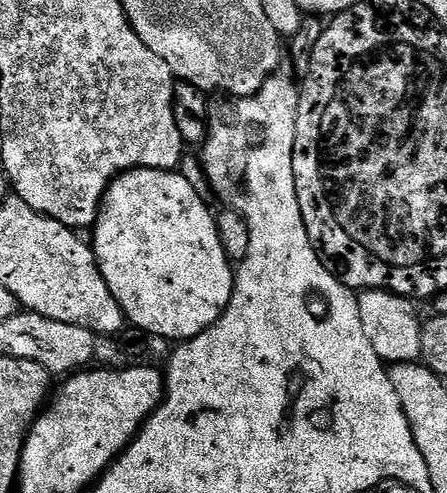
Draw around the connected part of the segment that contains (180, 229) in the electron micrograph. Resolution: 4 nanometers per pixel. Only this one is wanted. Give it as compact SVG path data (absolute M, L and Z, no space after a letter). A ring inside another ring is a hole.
M128 170L114 178L105 193L101 213L91 230L93 254L126 319L154 339L199 336L229 307L235 266L223 252L217 220L209 206L177 170Z

